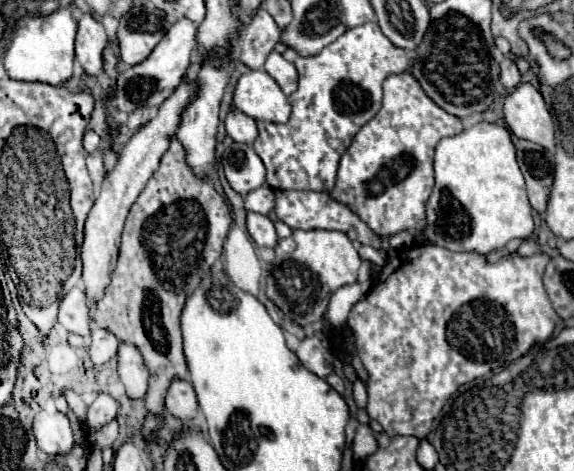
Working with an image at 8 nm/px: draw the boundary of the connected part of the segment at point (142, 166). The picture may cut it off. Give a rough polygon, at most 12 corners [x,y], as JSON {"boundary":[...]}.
{"boundary":[[184,83],[124,145],[86,219],[82,281],[90,313],[118,259],[132,203],[174,137]]}

